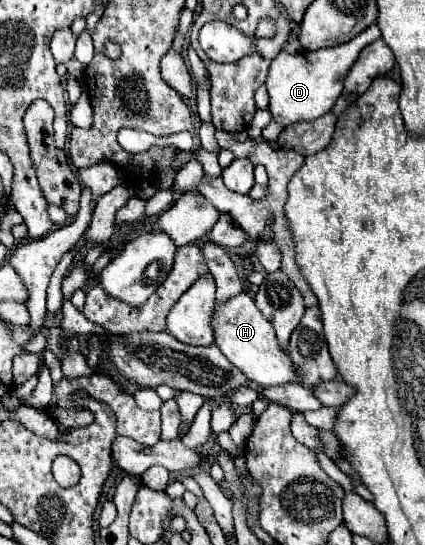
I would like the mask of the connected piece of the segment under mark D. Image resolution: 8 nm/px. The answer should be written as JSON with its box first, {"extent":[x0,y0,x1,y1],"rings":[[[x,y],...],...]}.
{"extent":[266,24,380,126],"rings":[[[372,24],[356,38],[352,38],[348,44],[336,48],[324,48],[320,52],[298,52],[298,54],[288,54],[286,50],[282,50],[272,60],[266,82],[270,94],[270,112],[274,120],[284,126],[290,126],[298,120],[314,120],[330,112],[336,98],[344,92],[344,78],[350,72],[352,64],[356,62],[358,54],[362,52],[364,46],[372,44],[378,38],[380,30],[376,28],[376,24]]]}

